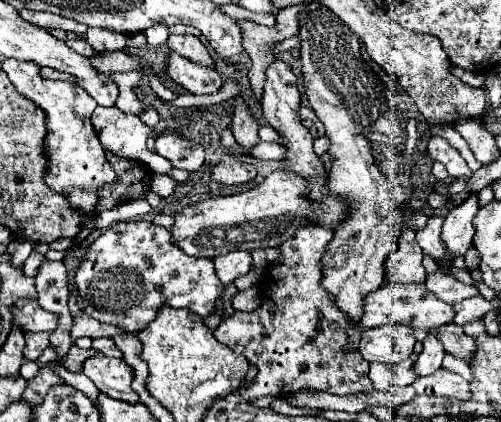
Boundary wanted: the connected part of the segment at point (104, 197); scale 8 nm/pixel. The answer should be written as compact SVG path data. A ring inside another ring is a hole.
M106 150L106 156L110 166L116 172L116 180L114 184L104 184L98 188L96 212L116 208L118 204L128 200L146 200L146 194L150 192L150 182L152 182L150 168L142 162L134 162L130 158L110 154L108 150Z

